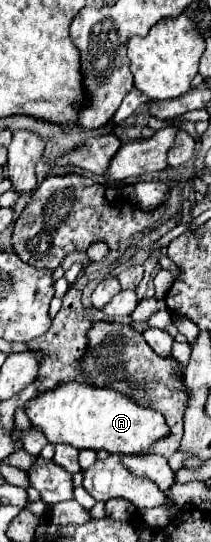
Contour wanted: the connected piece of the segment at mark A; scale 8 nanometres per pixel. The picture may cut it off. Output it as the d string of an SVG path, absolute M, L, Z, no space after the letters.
M62 382L52 390L40 390L38 396L26 402L26 416L50 444L108 450L110 454L146 454L154 440L170 432L160 412L144 408L116 390L94 388L82 382Z

